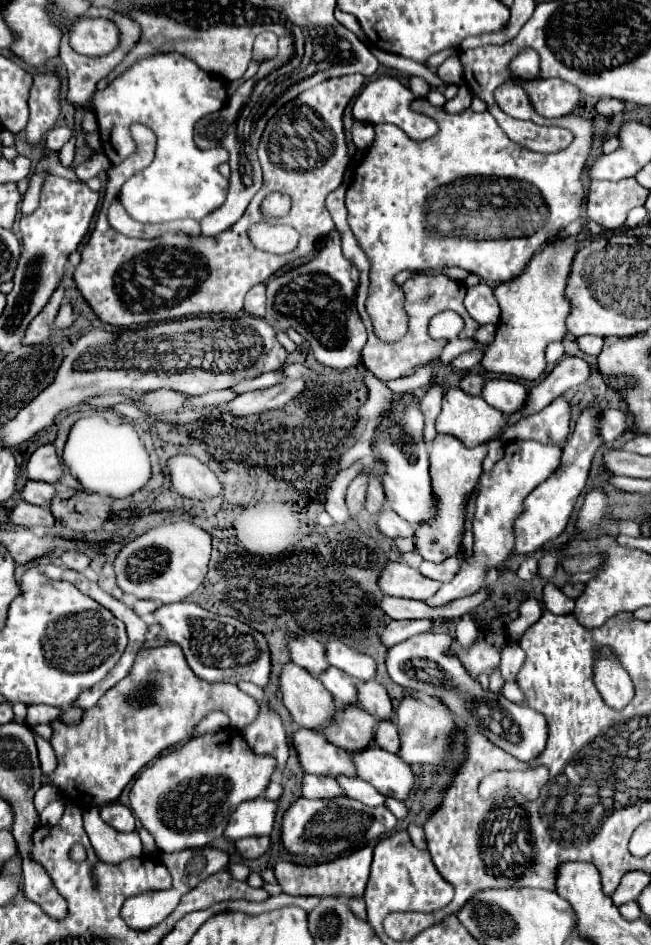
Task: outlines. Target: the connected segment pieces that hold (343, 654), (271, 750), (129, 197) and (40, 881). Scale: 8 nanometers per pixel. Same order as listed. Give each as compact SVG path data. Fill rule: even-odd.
M340 639L326 641L324 649L326 649L326 659L328 659L330 665L346 671L348 675L356 677L358 681L370 681L370 679L374 679L376 665L374 665L372 657L354 651L346 643L342 643Z
M260 705L260 715L242 731L242 735L254 753L272 755L276 759L276 771L284 771L288 761L288 739L278 713Z
M178 51L170 53L154 53L148 57L138 59L134 65L130 65L122 75L119 75L103 90L97 90L92 99L92 113L96 115L98 127L100 127L100 141L102 151L110 159L112 165L120 165L128 155L134 153L136 145L130 135L130 127L134 123L142 123L148 129L154 131L158 145L156 145L156 157L154 161L140 173L132 175L120 191L120 203L124 205L126 213L140 223L168 223L174 219L196 219L202 221L206 215L210 215L214 209L218 209L228 195L228 179L224 179L218 171L220 163L228 161L226 149L208 149L202 151L196 147L192 139L192 131L198 119L204 115L210 115L214 111L220 111L228 101L228 81L200 69L192 59L184 57Z
M16 837L18 851L22 853L22 887L26 899L32 903L38 903L50 917L62 919L66 917L66 899L58 893L54 887L52 879L44 871L42 865L30 861L30 847L32 847L32 837Z

